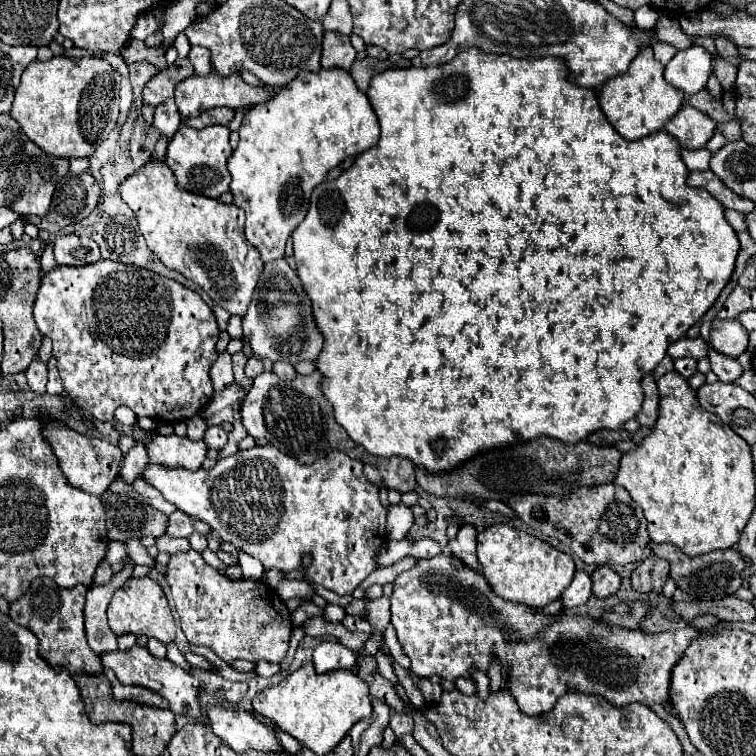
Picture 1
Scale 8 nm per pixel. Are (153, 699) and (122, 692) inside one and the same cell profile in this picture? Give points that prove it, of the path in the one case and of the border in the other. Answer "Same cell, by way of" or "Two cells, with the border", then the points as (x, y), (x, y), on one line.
Same cell, by way of (138, 698)

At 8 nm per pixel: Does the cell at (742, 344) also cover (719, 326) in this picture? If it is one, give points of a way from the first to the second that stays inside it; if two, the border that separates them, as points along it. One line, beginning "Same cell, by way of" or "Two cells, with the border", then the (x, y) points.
Same cell, by way of (733, 333)

